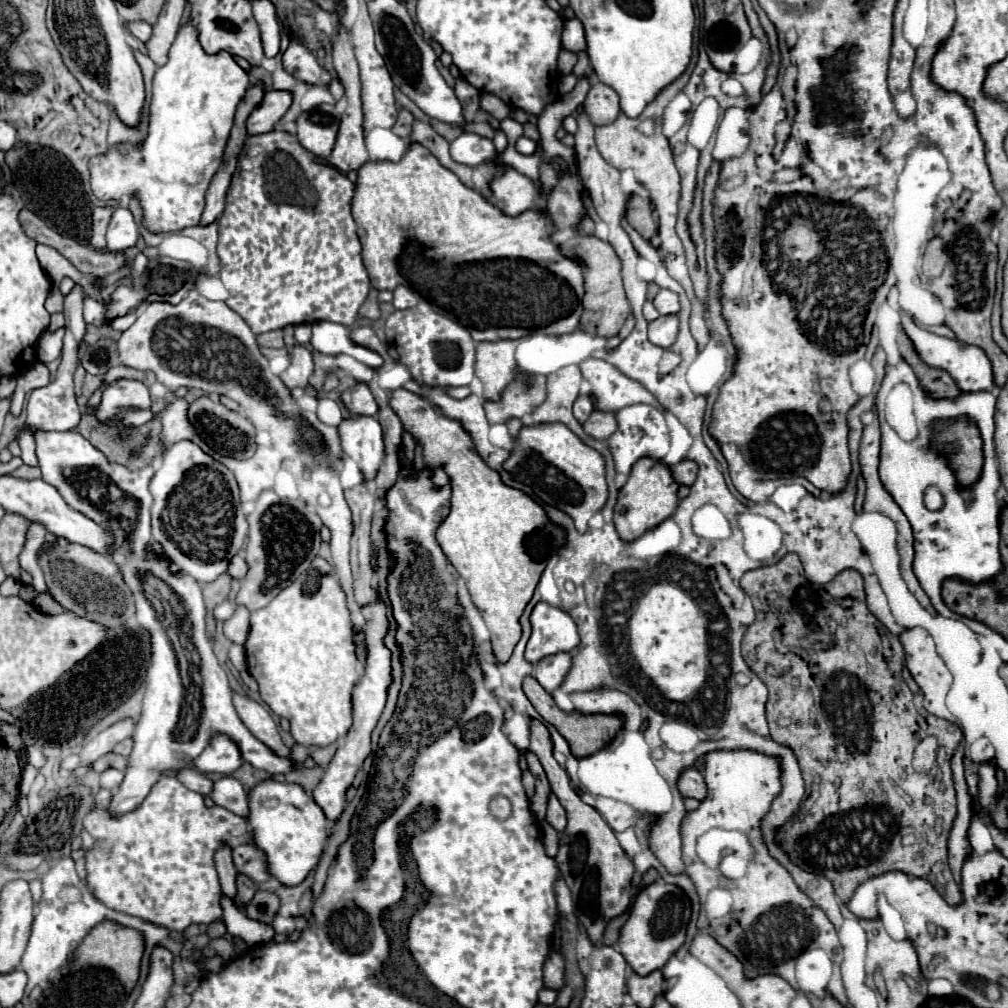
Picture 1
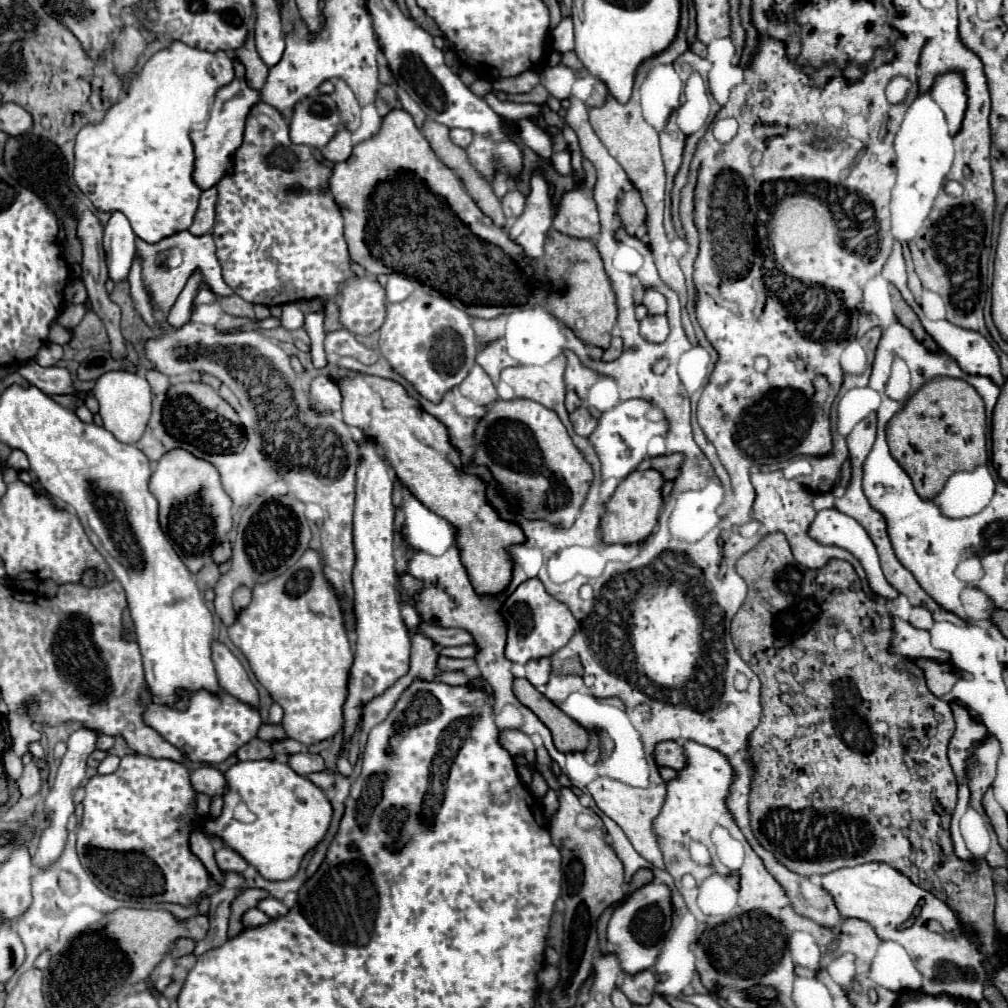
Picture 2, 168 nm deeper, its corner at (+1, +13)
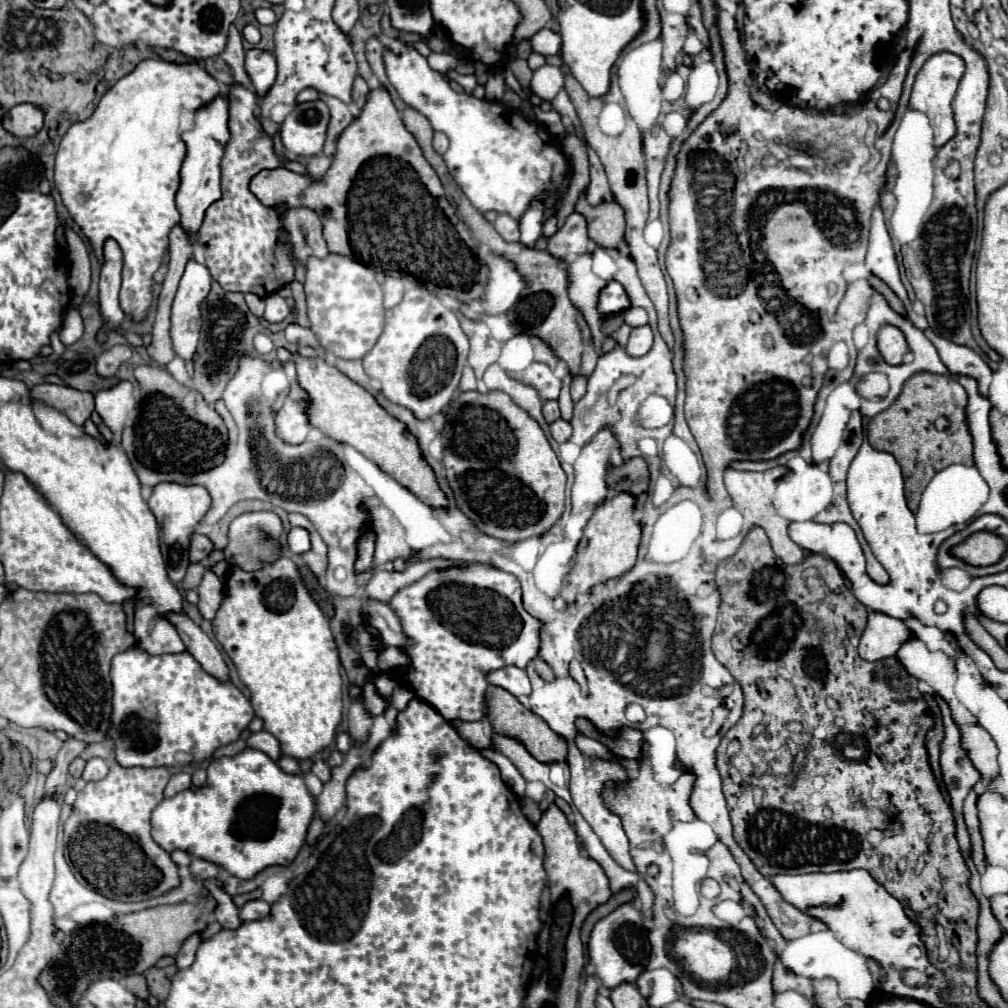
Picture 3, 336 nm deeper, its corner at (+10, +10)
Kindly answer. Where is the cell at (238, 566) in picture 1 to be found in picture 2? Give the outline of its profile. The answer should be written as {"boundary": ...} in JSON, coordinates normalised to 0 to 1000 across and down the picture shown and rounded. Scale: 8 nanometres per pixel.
{"boundary":[[[223,536],[223,538],[219,538],[213,546],[211,546],[211,558],[213,560],[219,560],[219,558],[223,558],[223,556],[227,556],[229,554],[229,540]]]}

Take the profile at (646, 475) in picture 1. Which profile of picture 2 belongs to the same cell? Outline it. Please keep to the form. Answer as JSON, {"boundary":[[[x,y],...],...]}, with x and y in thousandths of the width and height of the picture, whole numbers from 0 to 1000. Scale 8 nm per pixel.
{"boundary":[[[650,466],[626,468],[612,482],[610,490],[606,492],[606,496],[600,504],[600,510],[596,514],[596,536],[600,540],[636,540],[636,538],[640,538],[652,520],[654,504],[658,500],[656,482],[658,482],[658,474]]]}

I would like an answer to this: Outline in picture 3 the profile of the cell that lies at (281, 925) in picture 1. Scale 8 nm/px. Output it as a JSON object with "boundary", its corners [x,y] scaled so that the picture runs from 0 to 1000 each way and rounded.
{"boundary":[[[254,892],[254,894],[246,894],[240,902],[238,902],[238,912],[240,914],[252,914],[252,912],[260,912],[260,910],[266,910],[268,906],[268,898],[260,892]]]}

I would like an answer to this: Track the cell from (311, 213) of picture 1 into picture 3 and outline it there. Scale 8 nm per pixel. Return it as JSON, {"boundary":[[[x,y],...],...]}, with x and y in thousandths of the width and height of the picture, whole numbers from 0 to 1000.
{"boundary":[[[238,84],[228,86],[226,90],[228,98],[228,140],[226,148],[222,152],[220,160],[220,197],[212,199],[200,219],[200,225],[196,229],[196,241],[204,245],[204,265],[208,267],[208,273],[212,279],[220,283],[222,289],[230,291],[252,291],[258,297],[278,289],[282,283],[288,283],[292,279],[292,259],[304,263],[306,255],[325,255],[325,243],[319,233],[319,219],[317,215],[306,207],[306,205],[294,205],[294,207],[284,207],[280,213],[258,201],[258,197],[248,189],[248,180],[262,168],[276,168],[282,166],[280,156],[274,154],[272,150],[272,138],[266,134],[256,116],[254,116],[254,106],[256,106],[256,94],[248,88],[242,88]]]}

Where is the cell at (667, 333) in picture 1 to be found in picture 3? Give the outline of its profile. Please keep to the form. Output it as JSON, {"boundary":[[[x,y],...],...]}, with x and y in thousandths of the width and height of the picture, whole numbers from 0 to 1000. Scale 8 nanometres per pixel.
{"boundary":[[[645,322],[629,324],[627,330],[625,330],[625,336],[623,336],[621,348],[623,348],[627,354],[635,354],[635,352],[641,352],[641,350],[645,348],[647,340],[649,340],[649,332],[647,332]]]}

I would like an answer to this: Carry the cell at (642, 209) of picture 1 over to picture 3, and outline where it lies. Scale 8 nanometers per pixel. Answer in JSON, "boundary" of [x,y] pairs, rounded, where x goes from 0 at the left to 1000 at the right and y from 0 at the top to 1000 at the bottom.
{"boundary":[[[577,191],[571,201],[571,209],[581,215],[583,233],[593,243],[611,245],[617,239],[621,217],[619,217],[619,207],[611,199],[595,201],[593,205],[585,205],[581,199],[581,193]]]}

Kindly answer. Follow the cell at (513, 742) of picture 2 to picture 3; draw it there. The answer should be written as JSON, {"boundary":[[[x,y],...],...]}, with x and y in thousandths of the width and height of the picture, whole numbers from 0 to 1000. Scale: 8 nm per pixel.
{"boundary":[[[450,715],[452,723],[456,723],[456,729],[466,737],[472,739],[474,743],[486,743],[488,741],[488,733],[486,727],[480,723],[480,719],[476,715],[472,717],[460,717],[460,715]]]}

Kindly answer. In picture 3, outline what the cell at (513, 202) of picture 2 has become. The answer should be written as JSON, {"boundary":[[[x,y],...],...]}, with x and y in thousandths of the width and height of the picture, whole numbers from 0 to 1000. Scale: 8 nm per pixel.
{"boundary":[[[494,211],[490,223],[492,223],[492,229],[494,229],[502,239],[516,239],[514,219],[512,219],[510,215],[506,215],[504,211]]]}

